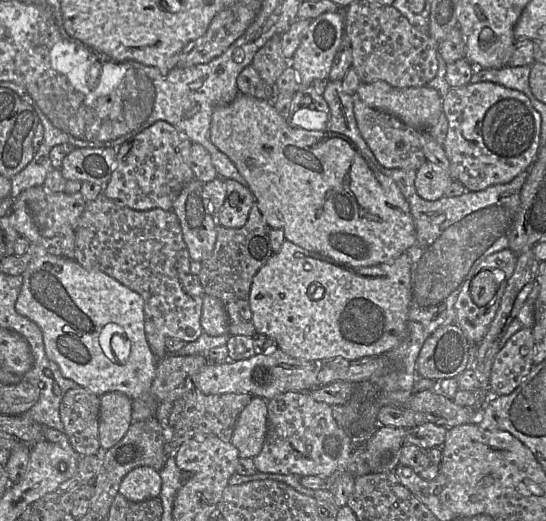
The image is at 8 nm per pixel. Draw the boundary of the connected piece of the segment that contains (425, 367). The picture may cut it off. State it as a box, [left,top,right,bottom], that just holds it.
[416,325,470,380]

